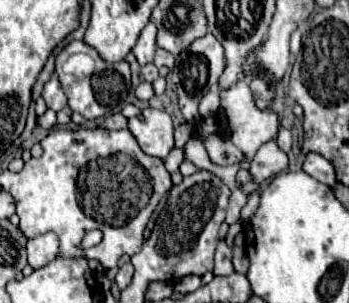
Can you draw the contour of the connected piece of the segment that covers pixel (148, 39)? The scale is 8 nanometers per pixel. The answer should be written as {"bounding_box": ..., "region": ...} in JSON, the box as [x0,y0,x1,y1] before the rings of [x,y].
{"bounding_box":[133,21,157,67],"region":[[[149,21],[147,27],[141,31],[137,45],[133,47],[133,55],[137,57],[137,61],[139,61],[141,67],[153,61],[153,55],[155,55],[155,49],[157,49],[155,35],[157,35],[157,29],[155,29],[153,21]]]}

